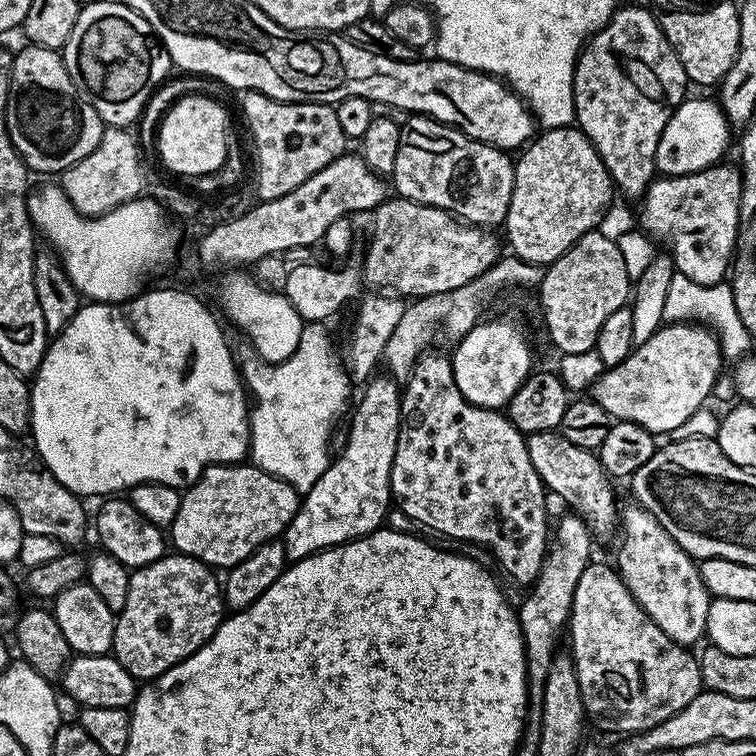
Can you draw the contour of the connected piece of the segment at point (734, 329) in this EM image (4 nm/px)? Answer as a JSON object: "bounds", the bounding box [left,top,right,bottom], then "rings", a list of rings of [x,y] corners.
{"bounds":[663,273,754,362],"rings":[[[673,273],[670,291],[666,296],[666,305],[663,310],[665,323],[703,323],[716,333],[720,341],[721,355],[728,361],[738,362],[753,348],[754,338],[742,324],[738,317],[737,307],[734,306],[732,287],[729,283],[721,282],[712,285],[711,289],[704,288],[680,273]]]}

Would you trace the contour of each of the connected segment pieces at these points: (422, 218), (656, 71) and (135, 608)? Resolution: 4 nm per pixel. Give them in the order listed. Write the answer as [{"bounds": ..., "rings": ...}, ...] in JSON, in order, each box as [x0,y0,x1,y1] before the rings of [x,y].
[{"bounds":[362,198,502,298],"rings":[[[387,198],[376,207],[370,218],[372,237],[368,240],[368,249],[362,252],[363,283],[368,286],[373,284],[373,289],[401,298],[417,298],[457,290],[478,278],[484,271],[490,270],[492,264],[502,256],[495,231],[475,224],[465,224],[463,220],[441,208],[403,198]]]},{"bounds":[572,8,690,197],"rings":[[[617,8],[606,27],[595,32],[581,48],[572,83],[575,123],[590,138],[594,150],[598,150],[619,195],[621,192],[624,196],[643,197],[644,191],[657,179],[658,138],[662,138],[662,130],[666,130],[666,122],[670,122],[676,107],[686,99],[687,88],[690,81],[678,54],[660,29],[659,19],[644,8]]]},{"bounds":[111,554,226,682],"rings":[[[165,554],[150,566],[135,569],[130,575],[130,591],[126,593],[126,606],[118,613],[111,655],[138,682],[156,679],[178,662],[190,658],[215,634],[220,621],[225,619],[226,605],[222,595],[222,584],[217,573],[193,556]]]}]

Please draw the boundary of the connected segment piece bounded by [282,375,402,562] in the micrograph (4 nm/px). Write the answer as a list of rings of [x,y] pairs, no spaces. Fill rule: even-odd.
[[[379,376],[363,385],[344,449],[337,456],[335,453],[322,478],[307,485],[308,493],[303,493],[300,508],[286,526],[282,539],[289,562],[368,536],[388,519],[393,503],[390,470],[400,433],[402,388],[395,379]]]

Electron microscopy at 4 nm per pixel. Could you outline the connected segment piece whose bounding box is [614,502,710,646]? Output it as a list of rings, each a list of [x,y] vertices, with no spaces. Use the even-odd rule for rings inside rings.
[[[629,503],[629,508],[619,513],[618,516],[618,537],[620,536],[620,545],[616,548],[616,561],[614,567],[620,577],[620,581],[625,584],[630,590],[630,594],[642,606],[642,610],[654,622],[654,626],[658,626],[658,630],[662,630],[662,634],[666,634],[675,644],[683,644],[685,646],[693,646],[705,635],[708,626],[708,605],[710,603],[710,593],[706,590],[706,586],[700,577],[700,569],[697,561],[693,560],[691,556],[686,554],[686,550],[682,550],[682,546],[678,546],[678,542],[674,542],[674,538],[670,538],[670,534],[666,534],[666,530],[662,530],[662,526],[658,526],[658,522],[653,518],[645,508],[640,507],[639,504]]]

